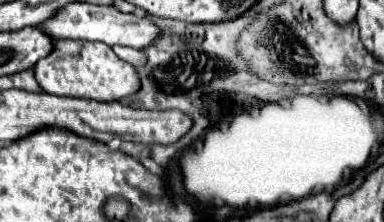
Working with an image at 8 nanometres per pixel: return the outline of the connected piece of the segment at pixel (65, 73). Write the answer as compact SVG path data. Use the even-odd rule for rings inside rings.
M55 39L49 57L43 57L33 67L35 79L43 91L65 97L85 97L97 101L119 101L139 89L139 77L133 65L119 59L109 45L99 41Z

